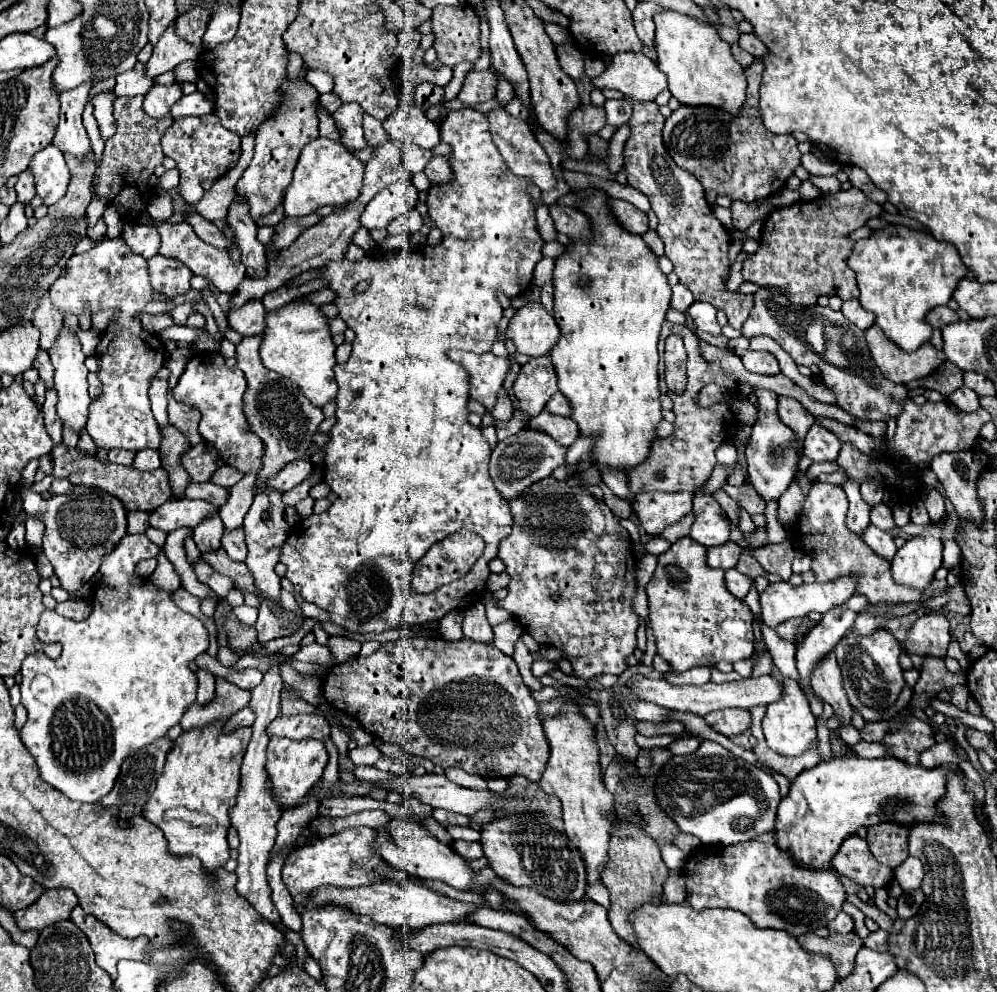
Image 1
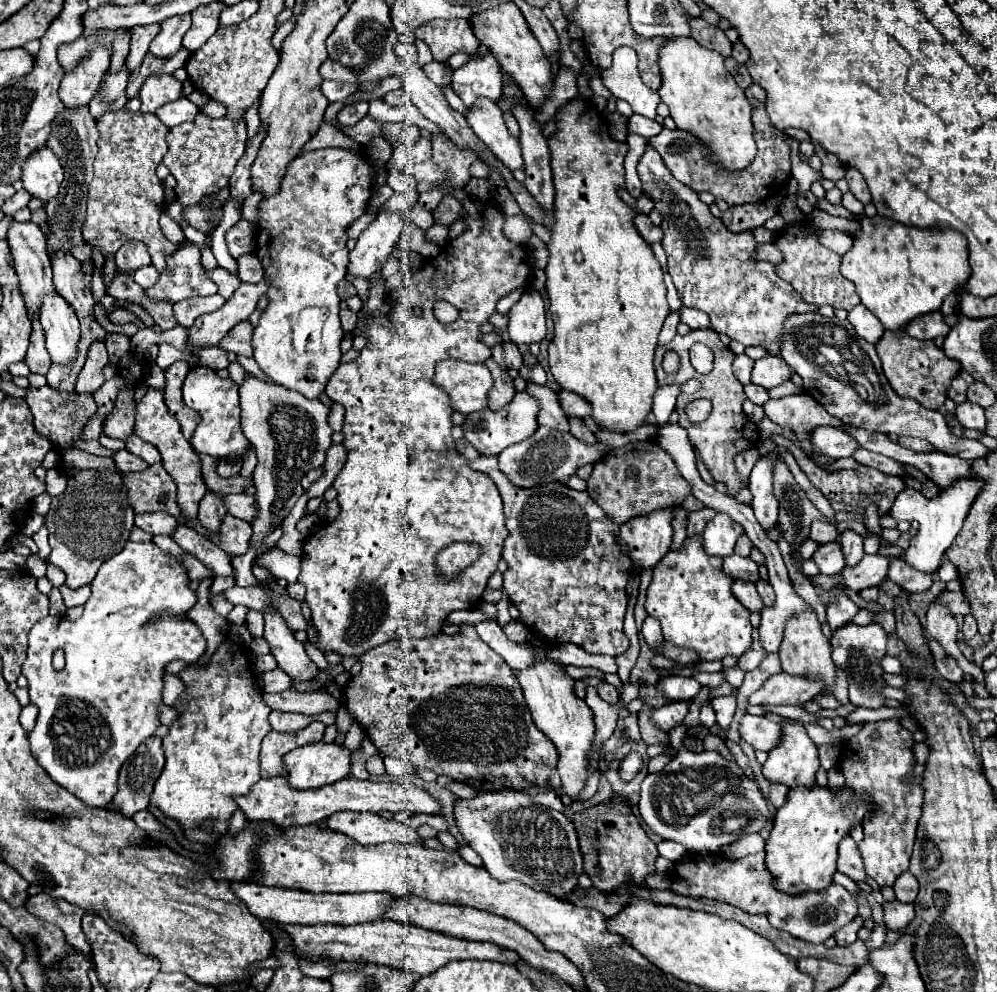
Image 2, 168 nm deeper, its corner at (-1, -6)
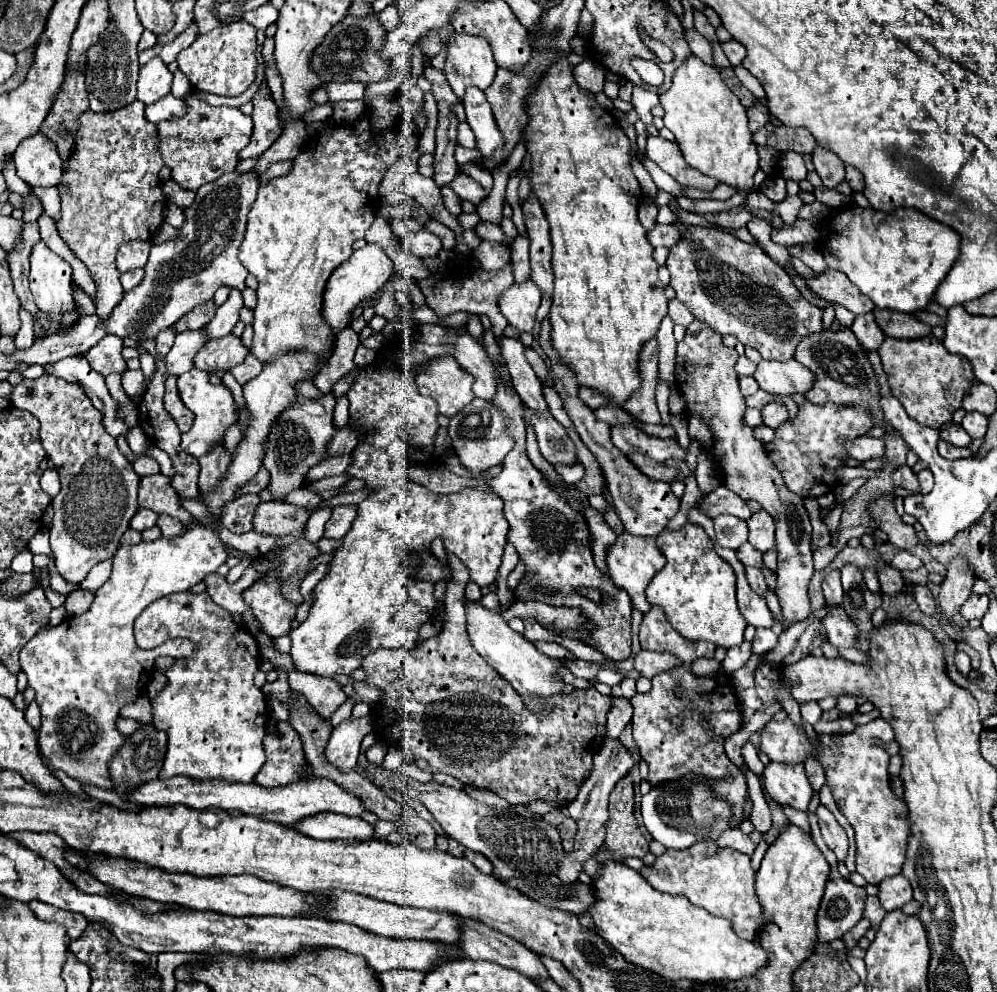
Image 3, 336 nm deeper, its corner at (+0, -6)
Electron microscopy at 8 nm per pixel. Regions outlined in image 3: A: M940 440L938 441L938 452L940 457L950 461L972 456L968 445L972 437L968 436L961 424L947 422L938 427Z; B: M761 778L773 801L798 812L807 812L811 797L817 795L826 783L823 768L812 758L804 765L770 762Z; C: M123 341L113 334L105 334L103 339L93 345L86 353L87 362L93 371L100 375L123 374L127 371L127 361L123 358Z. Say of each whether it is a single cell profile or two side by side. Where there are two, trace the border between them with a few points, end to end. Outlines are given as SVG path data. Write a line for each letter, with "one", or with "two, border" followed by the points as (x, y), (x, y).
A: two, border (940, 440), (944, 440), (956, 447), (964, 446), (966, 448)
B: two, border (804, 765), (806, 778), (814, 793)
C: one

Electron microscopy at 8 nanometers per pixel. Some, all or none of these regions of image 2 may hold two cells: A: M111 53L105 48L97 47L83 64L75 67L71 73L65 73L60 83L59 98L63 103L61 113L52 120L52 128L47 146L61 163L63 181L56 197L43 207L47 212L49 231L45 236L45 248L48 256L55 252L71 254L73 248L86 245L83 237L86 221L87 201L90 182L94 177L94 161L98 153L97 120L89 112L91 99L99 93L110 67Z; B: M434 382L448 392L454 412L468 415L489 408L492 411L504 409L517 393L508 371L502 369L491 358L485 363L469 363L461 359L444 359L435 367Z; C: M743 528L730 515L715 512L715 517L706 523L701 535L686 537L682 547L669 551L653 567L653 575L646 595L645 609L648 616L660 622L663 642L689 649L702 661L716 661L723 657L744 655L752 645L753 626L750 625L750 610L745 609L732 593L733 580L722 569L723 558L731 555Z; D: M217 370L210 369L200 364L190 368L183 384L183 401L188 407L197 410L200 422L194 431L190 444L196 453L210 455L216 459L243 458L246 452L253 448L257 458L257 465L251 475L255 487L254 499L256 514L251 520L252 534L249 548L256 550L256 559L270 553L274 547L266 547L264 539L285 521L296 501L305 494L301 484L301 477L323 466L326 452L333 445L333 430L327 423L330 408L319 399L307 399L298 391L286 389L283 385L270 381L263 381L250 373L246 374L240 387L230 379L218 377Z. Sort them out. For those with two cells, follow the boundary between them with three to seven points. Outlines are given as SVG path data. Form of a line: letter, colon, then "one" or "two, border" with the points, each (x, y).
A: two, border (88, 106), (85, 105), (74, 110), (62, 108)
B: two, border (485, 363), (491, 372), (493, 380), (493, 385), (487, 395), (488, 407)
C: two, border (701, 535), (702, 548), (712, 555), (723, 557)
D: two, border (239, 387), (240, 428), (251, 447)

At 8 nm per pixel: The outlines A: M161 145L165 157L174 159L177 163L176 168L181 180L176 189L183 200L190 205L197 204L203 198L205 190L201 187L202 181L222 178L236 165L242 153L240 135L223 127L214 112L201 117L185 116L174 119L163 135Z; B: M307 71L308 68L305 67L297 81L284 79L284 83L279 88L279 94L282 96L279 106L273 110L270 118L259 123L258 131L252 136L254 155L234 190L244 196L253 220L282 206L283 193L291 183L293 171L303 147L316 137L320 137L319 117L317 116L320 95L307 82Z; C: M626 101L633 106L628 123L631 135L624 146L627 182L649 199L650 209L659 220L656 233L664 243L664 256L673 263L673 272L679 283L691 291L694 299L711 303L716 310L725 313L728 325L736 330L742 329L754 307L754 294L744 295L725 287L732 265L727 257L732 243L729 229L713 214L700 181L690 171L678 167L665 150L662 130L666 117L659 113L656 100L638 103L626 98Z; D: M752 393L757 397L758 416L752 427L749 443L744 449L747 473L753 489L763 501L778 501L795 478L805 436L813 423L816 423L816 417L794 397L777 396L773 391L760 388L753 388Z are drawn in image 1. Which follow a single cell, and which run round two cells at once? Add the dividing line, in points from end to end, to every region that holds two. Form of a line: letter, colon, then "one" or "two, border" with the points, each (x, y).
A: one
B: one
C: one
D: two, border (778, 396), (778, 418), (797, 437), (799, 446), (797, 455), (799, 458)

